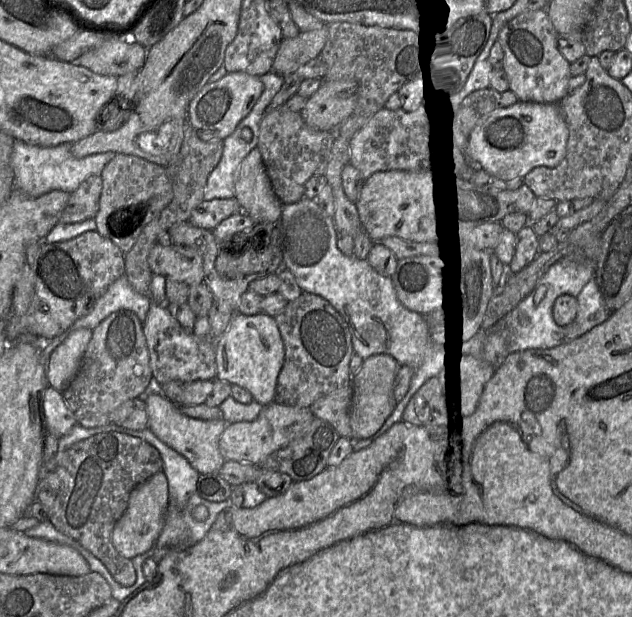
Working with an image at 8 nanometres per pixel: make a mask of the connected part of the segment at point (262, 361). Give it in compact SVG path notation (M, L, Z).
M235 313L224 333L215 341L216 379L246 389L262 406L274 402L276 383L285 350L273 317L264 313L245 316Z

